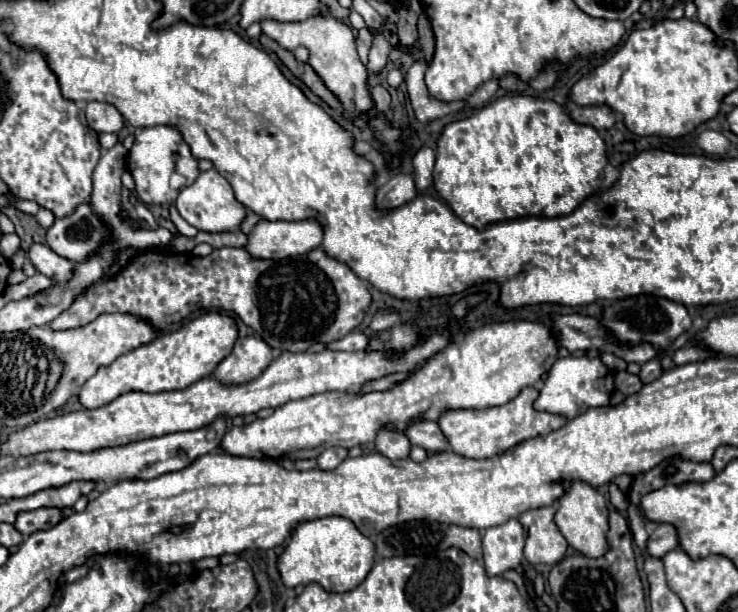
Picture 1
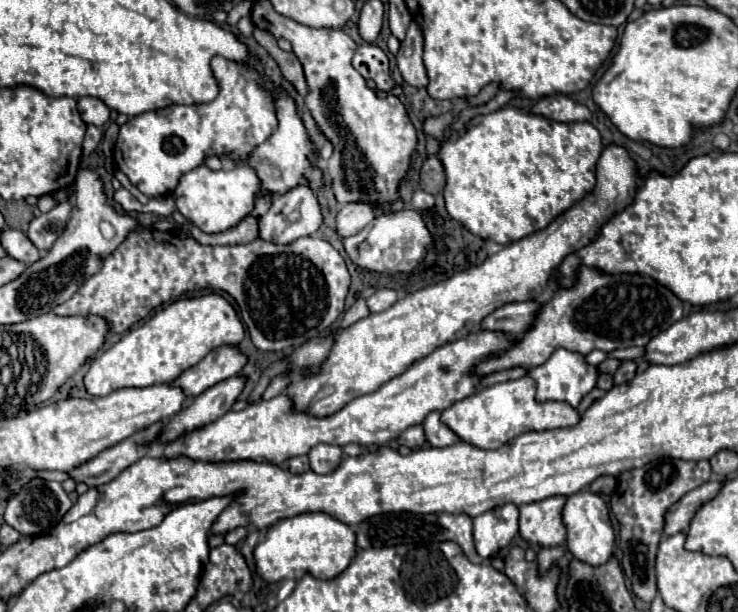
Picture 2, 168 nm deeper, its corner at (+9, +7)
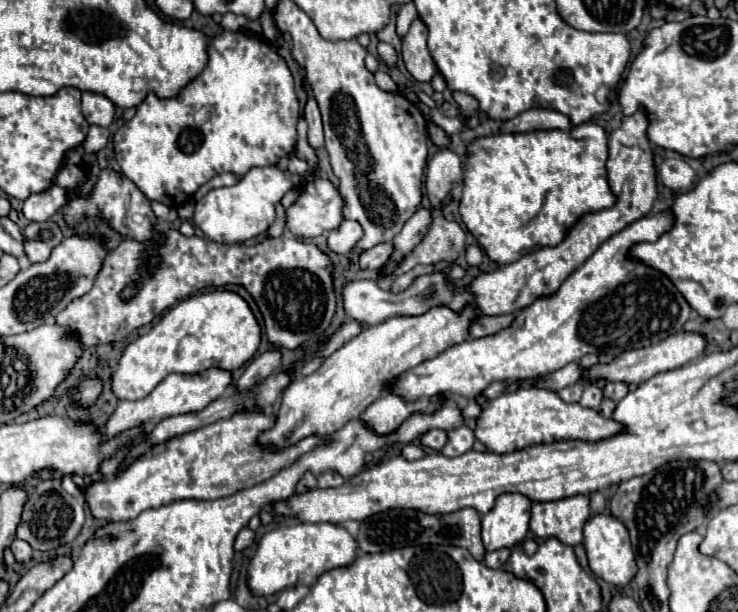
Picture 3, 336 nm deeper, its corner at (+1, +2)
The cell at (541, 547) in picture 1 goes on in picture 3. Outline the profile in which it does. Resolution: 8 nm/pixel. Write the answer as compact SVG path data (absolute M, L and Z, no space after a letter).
M570 496L554 502L534 502L530 530L540 538L556 536L562 544L576 546L582 542L582 528L590 518L590 498Z

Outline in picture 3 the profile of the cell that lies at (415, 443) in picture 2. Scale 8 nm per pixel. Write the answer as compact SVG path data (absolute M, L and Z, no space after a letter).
M430 430L420 438L424 448L430 450L442 450L442 446L448 442L448 432L446 430Z

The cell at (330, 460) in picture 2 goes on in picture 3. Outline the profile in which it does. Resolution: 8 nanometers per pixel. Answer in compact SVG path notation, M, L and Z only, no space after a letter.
M324 472L318 476L318 488L338 488L344 484L344 478L336 472Z

